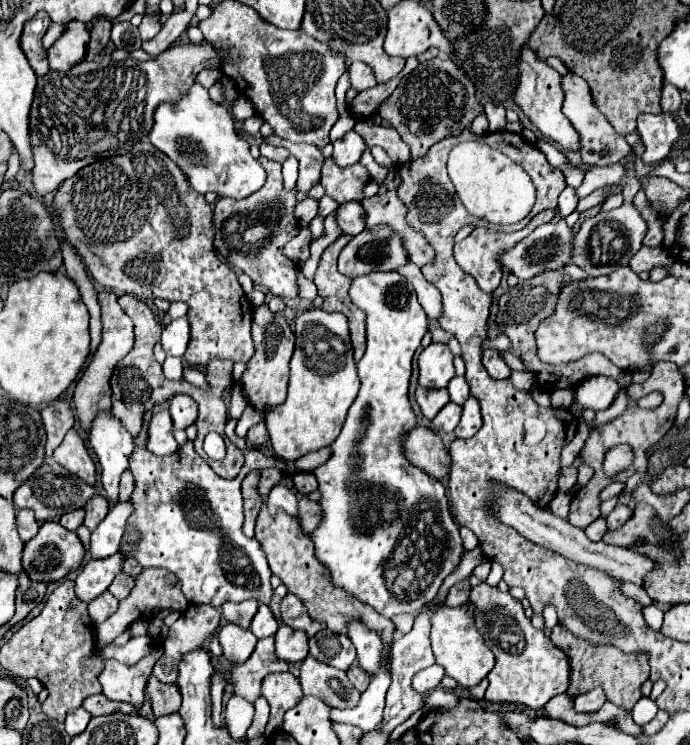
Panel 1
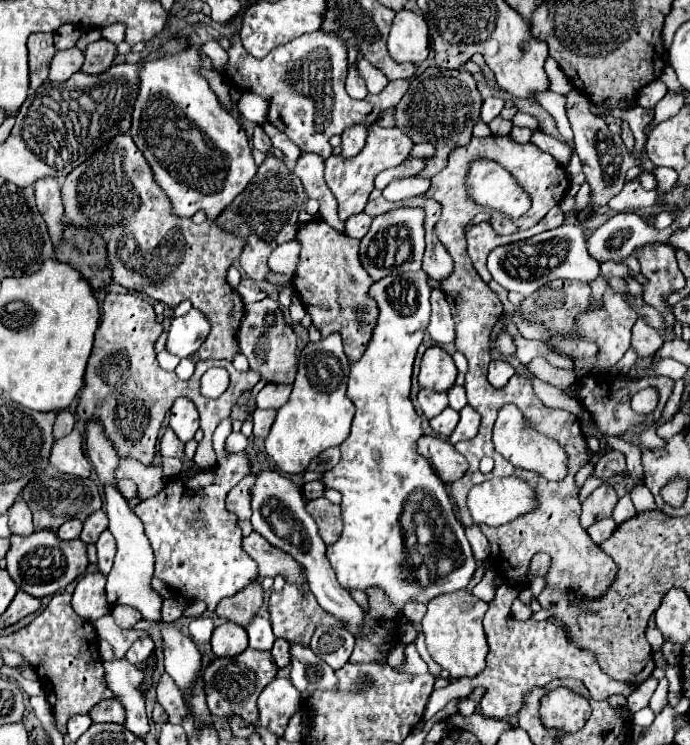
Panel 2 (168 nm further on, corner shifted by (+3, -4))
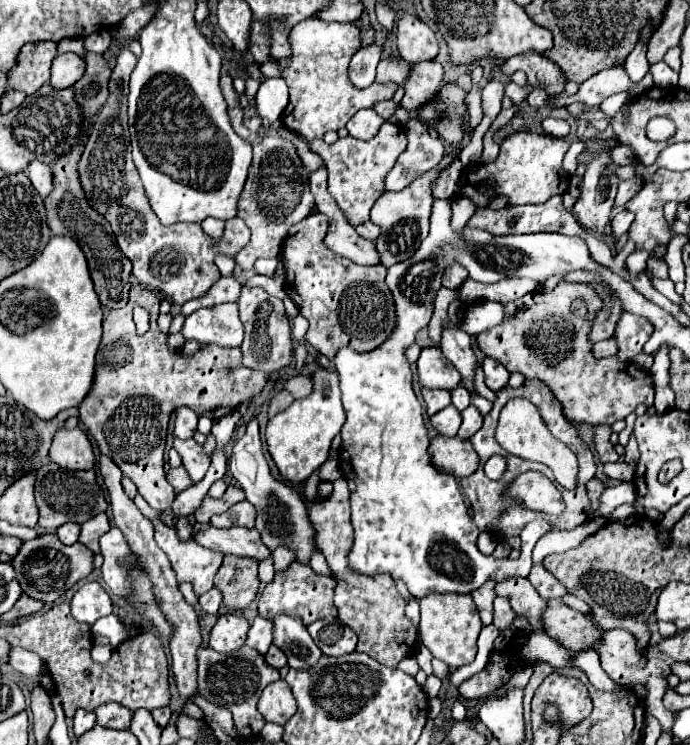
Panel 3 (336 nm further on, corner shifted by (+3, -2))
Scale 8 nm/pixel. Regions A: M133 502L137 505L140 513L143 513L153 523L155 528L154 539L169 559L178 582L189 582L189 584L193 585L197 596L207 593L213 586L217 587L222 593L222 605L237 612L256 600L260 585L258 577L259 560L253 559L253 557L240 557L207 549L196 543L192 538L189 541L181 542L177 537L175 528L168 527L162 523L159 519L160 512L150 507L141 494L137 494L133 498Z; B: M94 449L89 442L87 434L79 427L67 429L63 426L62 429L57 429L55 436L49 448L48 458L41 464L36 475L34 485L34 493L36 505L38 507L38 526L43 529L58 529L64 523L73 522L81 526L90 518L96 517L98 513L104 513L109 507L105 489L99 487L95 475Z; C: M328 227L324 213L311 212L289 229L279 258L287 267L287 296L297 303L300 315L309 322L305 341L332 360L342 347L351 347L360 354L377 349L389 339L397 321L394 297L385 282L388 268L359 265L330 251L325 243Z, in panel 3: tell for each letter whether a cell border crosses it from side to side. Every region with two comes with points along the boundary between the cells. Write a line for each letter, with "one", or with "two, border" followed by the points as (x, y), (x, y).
A: two, border (224, 554), (213, 578), (214, 585)
B: two, border (47, 459), (63, 468), (73, 470), (93, 469)
C: one

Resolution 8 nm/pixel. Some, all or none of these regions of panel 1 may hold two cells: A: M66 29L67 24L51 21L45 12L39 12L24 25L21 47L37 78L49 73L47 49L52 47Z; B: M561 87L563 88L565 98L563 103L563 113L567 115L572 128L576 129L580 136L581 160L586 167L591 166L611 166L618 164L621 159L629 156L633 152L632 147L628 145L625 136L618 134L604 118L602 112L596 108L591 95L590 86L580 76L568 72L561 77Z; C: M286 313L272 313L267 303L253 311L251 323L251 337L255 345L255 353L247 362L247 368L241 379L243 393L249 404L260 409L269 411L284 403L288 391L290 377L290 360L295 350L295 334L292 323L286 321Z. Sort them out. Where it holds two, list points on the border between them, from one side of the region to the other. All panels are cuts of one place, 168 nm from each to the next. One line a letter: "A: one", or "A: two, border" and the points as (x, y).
A: two, border (52, 21), (42, 37), (42, 46), (46, 50)
B: one
C: one

